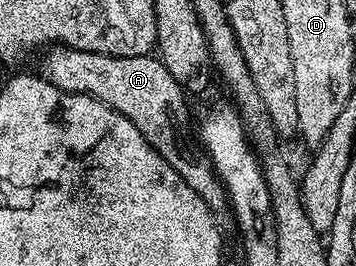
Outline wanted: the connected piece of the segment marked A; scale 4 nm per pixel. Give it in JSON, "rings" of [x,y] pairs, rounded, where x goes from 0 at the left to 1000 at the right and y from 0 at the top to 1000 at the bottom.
{"rings":[[[143,169],[129,180],[121,226],[104,256],[107,278],[126,305],[160,320],[160,335],[258,357],[272,380],[306,395],[329,425],[340,425],[374,470],[385,470],[385,500],[419,530],[419,545],[466,605],[494,650],[514,669],[520,695],[576,756],[596,797],[638,793],[638,726],[615,684],[604,632],[593,624],[579,579],[548,571],[548,553],[525,538],[525,372],[517,316],[500,312],[463,259],[463,244],[433,203],[385,214],[317,214],[295,199],[250,199]]]}

